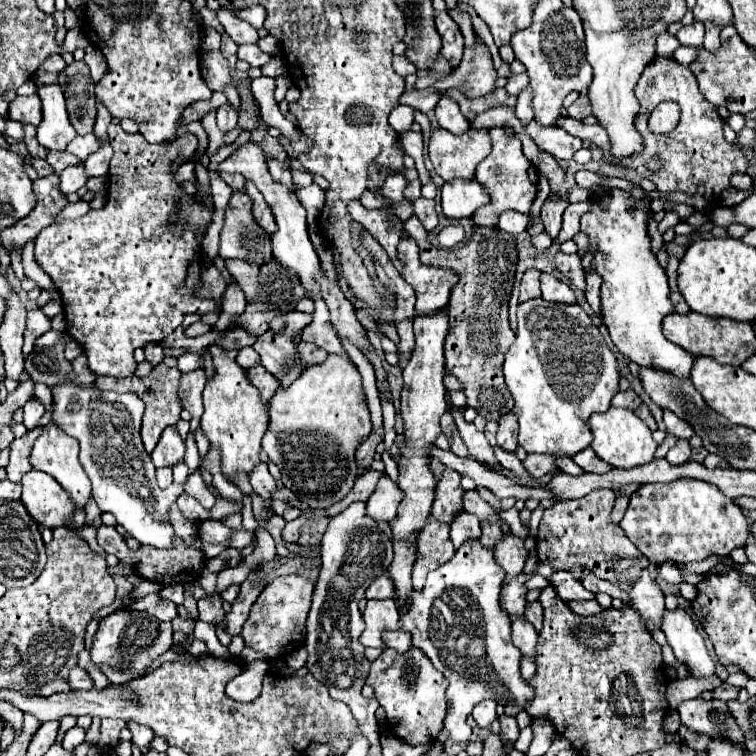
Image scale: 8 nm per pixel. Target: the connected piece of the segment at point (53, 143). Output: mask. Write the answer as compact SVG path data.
M49 84L41 86L37 94L43 102L43 120L37 128L39 144L47 150L65 150L77 132L67 116L63 90L59 84Z

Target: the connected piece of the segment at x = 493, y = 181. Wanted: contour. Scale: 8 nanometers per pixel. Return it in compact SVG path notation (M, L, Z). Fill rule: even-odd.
M491 128L489 136L493 142L493 150L483 162L479 162L475 178L487 188L491 200L487 206L483 206L483 208L479 208L479 212L475 212L473 222L477 226L495 226L501 212L509 210L509 208L511 210L523 210L523 214L529 214L531 204L533 204L535 194L537 194L537 180L539 180L535 166L523 156L519 138L505 136L503 128Z

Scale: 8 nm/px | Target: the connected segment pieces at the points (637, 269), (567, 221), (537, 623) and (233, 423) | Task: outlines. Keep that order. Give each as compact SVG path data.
M605 188L601 194L593 194L591 208L581 218L581 230L589 236L589 246L585 252L593 254L593 270L601 276L601 316L619 352L639 366L653 366L667 370L677 378L689 378L693 356L669 342L661 332L661 320L673 312L673 304L669 300L667 274L651 250L651 238L647 232L649 216L649 198L633 198L629 192L619 188Z
M581 202L581 204L569 204L569 208L563 214L563 226L559 236L555 238L555 244L563 244L567 240L571 240L577 232L579 232L579 218L587 212L589 202Z
M539 600L527 604L527 608L525 608L525 618L535 626L537 632L541 632L541 628L543 628L543 608L541 608Z
M217 344L207 348L213 358L213 370L215 374L207 380L203 390L203 416L201 416L201 428L209 442L213 446L221 448L221 470L225 478L231 478L237 472L251 472L261 460L261 438L267 432L269 416L267 416L267 404L261 402L259 390L247 380L245 368L241 368L235 362L237 352L225 350Z

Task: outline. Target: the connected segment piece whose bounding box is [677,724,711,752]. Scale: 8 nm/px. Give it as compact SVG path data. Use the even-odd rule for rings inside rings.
M679 726L679 732L677 732L679 736L681 736L681 740L687 744L687 746L691 746L693 750L703 750L705 752L705 748L707 748L707 744L711 742L711 738L707 736L707 734L699 734L699 732L693 732L693 730L689 730L687 726Z

